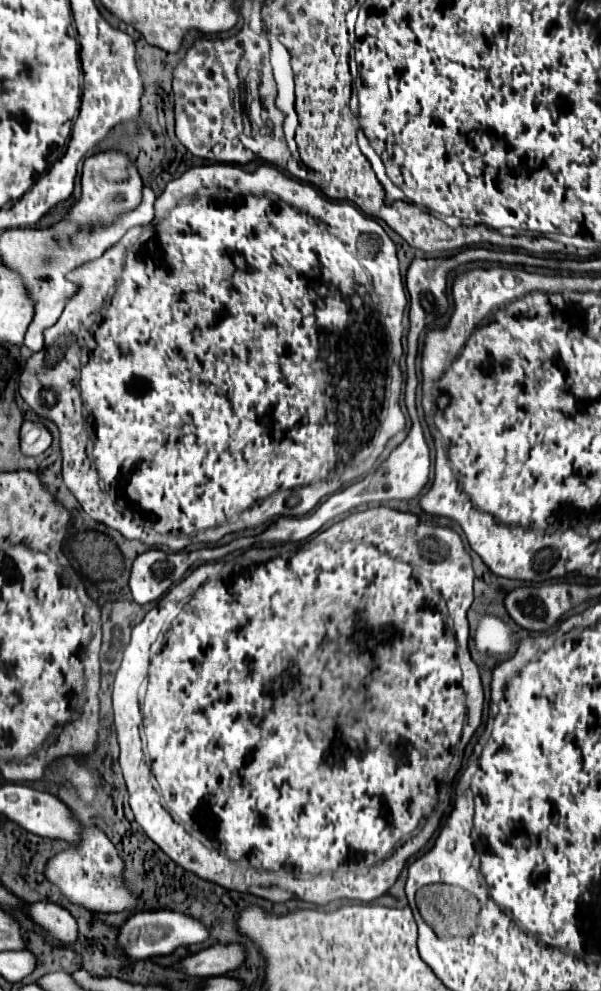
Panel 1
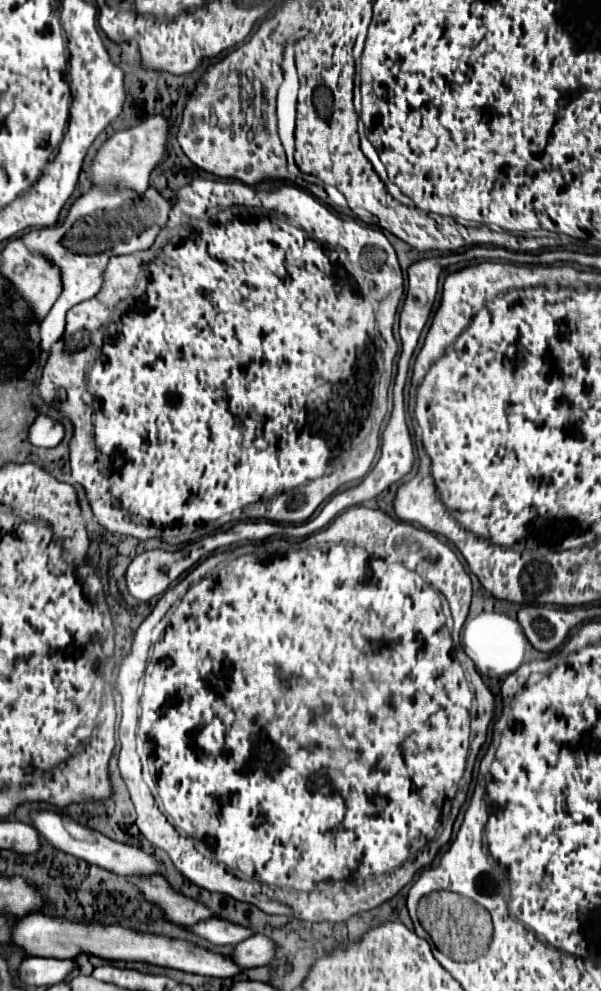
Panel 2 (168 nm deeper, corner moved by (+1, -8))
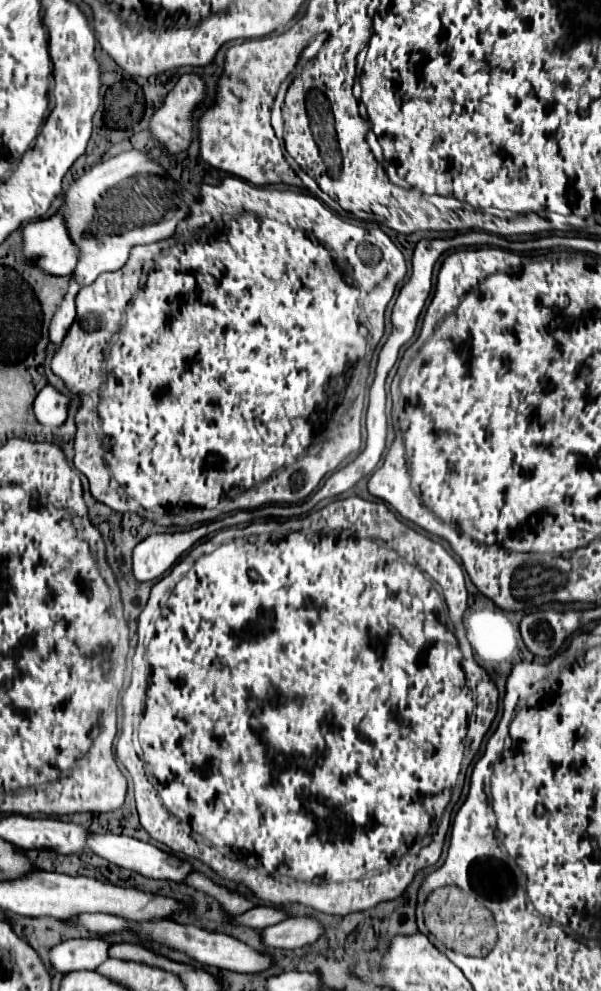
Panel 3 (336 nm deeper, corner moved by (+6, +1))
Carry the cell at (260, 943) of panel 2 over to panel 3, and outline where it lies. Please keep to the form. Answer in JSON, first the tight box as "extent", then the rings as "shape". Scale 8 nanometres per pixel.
{"extent":[261,919,321,949],"shape":[[[285,919],[281,923],[265,927],[261,933],[261,943],[267,949],[297,949],[317,941],[321,935],[321,925],[315,919]]]}

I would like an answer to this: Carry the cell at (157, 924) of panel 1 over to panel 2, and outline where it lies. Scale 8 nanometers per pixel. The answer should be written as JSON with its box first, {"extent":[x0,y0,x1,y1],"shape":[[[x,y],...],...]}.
{"extent":[190,918,256,946],"shape":[[[212,918],[212,920],[204,920],[198,922],[196,926],[190,928],[192,932],[196,932],[198,936],[210,940],[212,944],[224,946],[224,944],[240,944],[242,940],[254,936],[256,932],[250,932],[250,928],[242,928],[240,924],[222,920],[222,918]]]}

